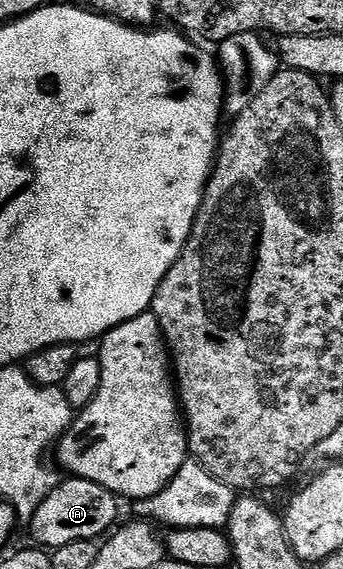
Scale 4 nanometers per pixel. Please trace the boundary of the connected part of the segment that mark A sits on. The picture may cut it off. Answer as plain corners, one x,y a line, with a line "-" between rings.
69,475
58,480
55,491
51,491
51,495
39,503
35,515
28,518
27,525
37,540
34,542
49,551
63,547
66,543
79,543
79,539
97,541
118,524
117,504
117,494
107,487
91,479

